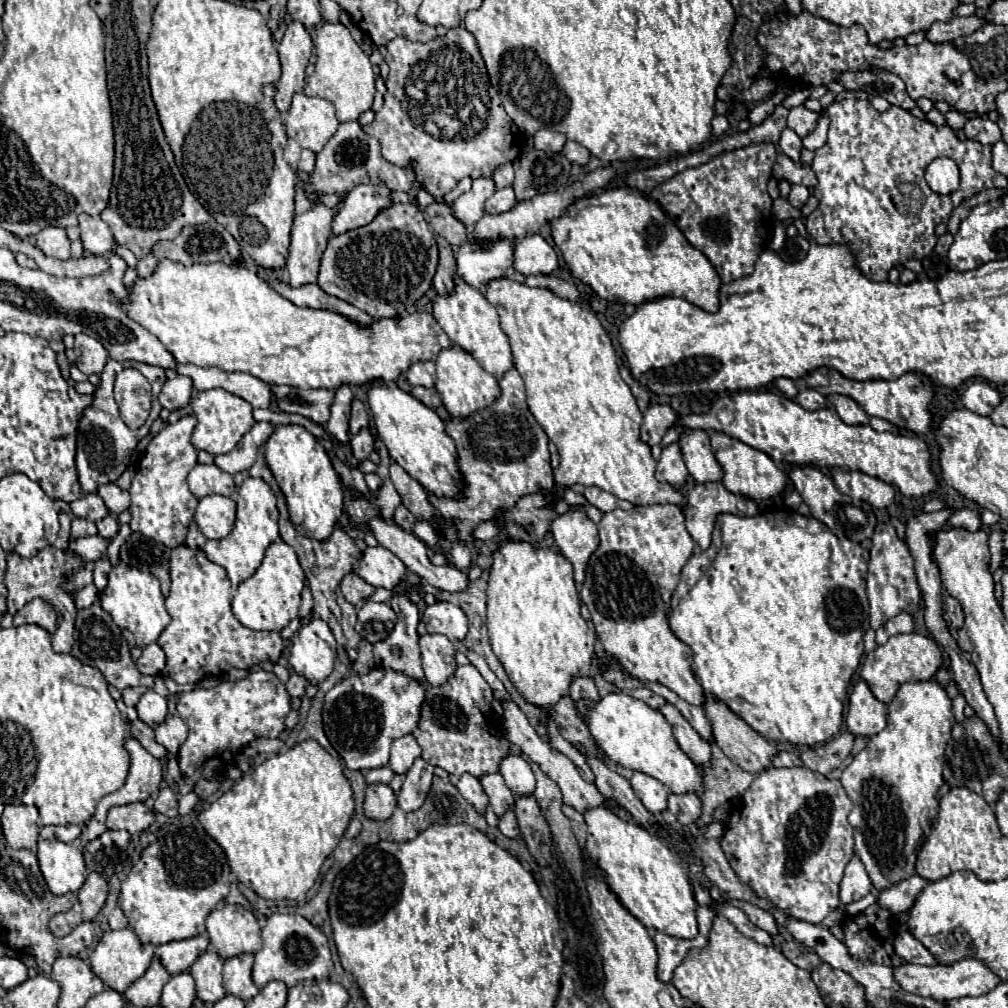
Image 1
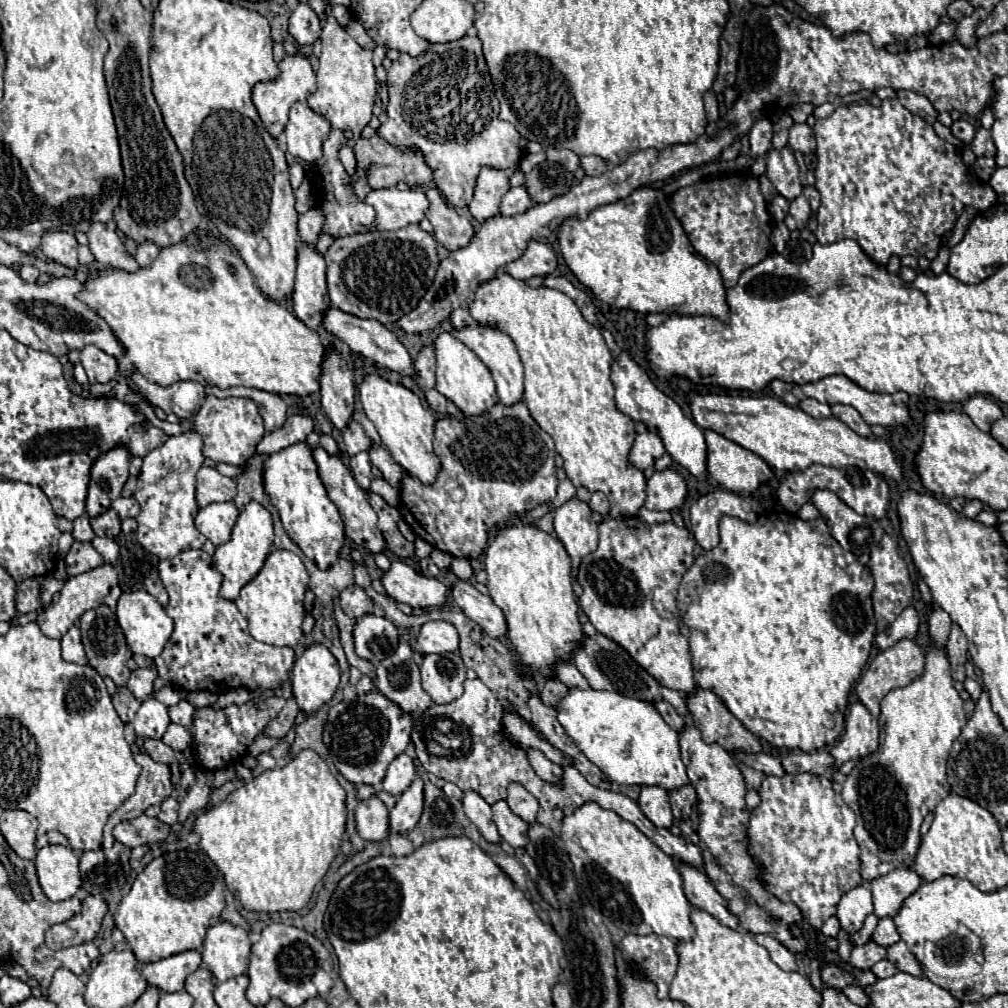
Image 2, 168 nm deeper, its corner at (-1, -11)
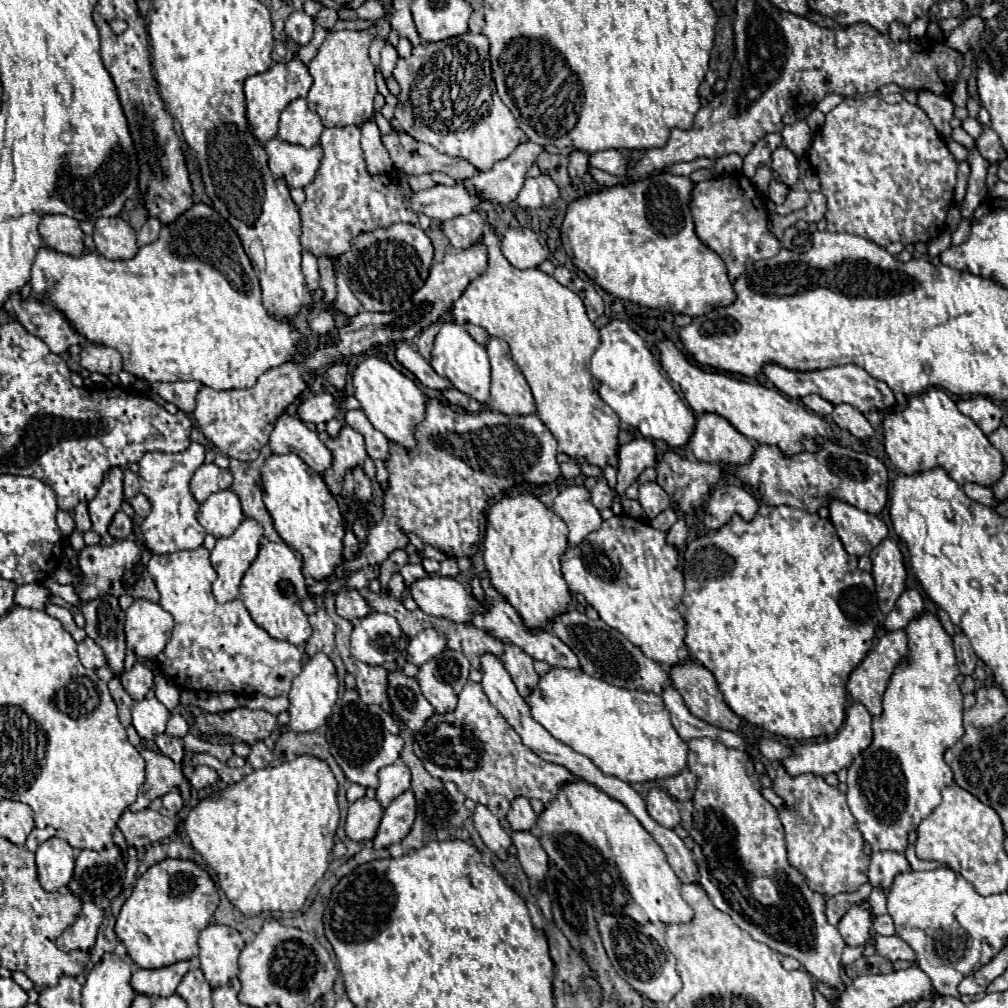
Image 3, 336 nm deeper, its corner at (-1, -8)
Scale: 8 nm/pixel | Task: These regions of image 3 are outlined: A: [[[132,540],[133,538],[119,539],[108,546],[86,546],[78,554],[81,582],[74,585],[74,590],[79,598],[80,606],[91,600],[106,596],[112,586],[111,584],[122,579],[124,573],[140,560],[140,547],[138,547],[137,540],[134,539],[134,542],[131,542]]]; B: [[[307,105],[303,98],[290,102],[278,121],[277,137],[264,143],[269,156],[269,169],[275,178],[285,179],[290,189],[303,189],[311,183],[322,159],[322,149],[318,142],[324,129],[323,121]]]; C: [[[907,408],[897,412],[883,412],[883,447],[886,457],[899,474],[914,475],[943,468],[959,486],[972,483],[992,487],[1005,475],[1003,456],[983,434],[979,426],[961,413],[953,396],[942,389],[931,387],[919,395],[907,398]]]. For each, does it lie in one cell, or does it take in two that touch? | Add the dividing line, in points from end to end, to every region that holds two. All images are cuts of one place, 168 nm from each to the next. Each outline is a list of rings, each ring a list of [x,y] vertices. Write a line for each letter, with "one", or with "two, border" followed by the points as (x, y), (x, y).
A: one
B: two, border (277, 137), (289, 143), (295, 143), (307, 148), (315, 144), (317, 145)
C: one

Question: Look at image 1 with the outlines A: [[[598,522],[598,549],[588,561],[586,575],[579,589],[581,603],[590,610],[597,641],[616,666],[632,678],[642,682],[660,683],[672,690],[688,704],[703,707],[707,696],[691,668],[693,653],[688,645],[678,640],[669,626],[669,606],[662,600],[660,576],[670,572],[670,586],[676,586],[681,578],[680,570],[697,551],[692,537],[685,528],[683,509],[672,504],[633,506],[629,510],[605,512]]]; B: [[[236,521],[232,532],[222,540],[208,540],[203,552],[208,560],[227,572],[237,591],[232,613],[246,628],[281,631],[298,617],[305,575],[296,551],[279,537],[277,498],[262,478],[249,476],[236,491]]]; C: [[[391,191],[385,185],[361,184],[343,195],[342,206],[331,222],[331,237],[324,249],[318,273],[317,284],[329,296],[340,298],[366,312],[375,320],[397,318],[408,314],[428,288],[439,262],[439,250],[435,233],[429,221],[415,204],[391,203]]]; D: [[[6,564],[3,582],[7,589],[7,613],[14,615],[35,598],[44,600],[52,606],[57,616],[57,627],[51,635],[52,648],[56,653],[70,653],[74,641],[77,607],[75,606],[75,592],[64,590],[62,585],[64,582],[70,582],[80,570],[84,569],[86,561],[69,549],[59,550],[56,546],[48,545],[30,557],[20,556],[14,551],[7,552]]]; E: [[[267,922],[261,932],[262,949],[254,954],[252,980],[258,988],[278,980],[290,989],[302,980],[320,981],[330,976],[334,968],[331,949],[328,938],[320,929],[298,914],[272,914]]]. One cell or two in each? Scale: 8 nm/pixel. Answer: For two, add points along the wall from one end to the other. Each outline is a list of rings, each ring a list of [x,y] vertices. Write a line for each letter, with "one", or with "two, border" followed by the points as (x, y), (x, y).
A: one
B: two, border (279, 537), (265, 550), (255, 570), (237, 587)
C: two, border (391, 203), (364, 225), (331, 236)
D: one
E: one

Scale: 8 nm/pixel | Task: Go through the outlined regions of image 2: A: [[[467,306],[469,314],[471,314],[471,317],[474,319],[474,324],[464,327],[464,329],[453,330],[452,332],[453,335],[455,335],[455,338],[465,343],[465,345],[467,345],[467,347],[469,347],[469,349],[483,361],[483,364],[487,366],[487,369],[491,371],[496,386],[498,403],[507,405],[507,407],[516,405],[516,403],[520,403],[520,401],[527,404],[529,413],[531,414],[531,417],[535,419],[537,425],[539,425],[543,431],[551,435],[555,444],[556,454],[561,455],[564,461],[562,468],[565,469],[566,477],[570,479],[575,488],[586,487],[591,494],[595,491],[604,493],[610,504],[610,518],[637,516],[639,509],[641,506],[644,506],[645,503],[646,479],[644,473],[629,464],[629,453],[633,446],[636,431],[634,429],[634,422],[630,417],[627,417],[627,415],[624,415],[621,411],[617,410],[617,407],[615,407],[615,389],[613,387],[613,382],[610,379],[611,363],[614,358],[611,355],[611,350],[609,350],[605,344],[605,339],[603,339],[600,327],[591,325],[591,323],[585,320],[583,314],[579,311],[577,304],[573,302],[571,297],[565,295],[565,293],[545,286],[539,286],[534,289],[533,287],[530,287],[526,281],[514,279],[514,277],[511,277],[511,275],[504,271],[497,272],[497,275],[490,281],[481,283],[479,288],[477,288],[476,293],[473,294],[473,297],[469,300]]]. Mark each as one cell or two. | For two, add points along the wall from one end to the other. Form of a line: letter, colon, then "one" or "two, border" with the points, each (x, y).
A: two, border (474, 322), (476, 321), (483, 326), (494, 326), (512, 340), (523, 368), (522, 400)

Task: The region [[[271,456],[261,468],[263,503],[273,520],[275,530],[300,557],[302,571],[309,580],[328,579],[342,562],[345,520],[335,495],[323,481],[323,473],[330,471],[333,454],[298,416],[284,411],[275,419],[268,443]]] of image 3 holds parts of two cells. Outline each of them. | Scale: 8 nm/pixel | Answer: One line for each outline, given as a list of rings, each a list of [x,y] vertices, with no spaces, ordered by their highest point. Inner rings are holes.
[[[284,411],[275,419],[268,443],[274,454],[297,454],[312,471],[323,476],[333,465],[333,454],[298,416]]]
[[[297,454],[268,456],[261,468],[263,503],[273,520],[275,530],[300,557],[302,571],[309,580],[328,579],[342,562],[345,520],[335,495],[329,492],[323,478],[312,471]]]

